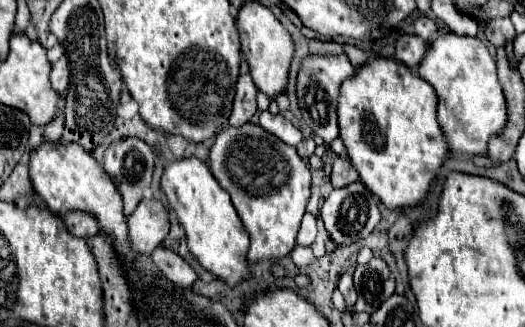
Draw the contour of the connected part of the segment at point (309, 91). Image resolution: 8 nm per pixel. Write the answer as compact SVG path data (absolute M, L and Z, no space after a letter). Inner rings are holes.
M308 54L302 60L296 80L296 98L302 112L302 118L318 134L326 144L338 138L338 120L336 120L336 100L338 100L338 86L354 74L354 66L348 62L344 54Z

